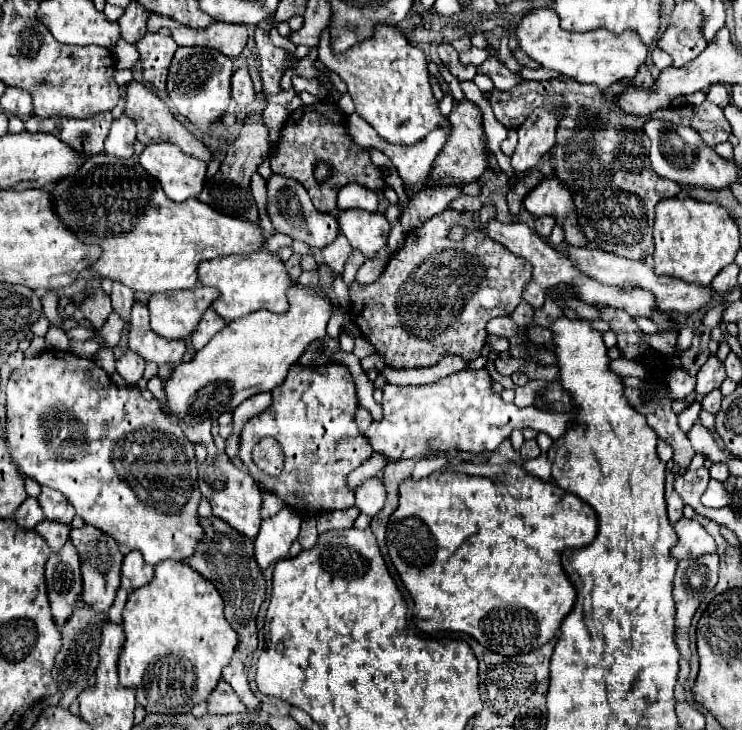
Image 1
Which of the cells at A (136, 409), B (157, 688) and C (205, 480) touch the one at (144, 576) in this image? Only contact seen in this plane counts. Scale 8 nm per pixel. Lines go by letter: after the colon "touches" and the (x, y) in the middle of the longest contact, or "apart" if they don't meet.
A: touches (143, 558)
B: touches (147, 584)
C: apart

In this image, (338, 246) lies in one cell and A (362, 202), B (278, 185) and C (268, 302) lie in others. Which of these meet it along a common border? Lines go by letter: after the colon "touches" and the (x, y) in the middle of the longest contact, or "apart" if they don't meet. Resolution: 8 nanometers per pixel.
A: apart
B: touches (329, 242)
C: apart

